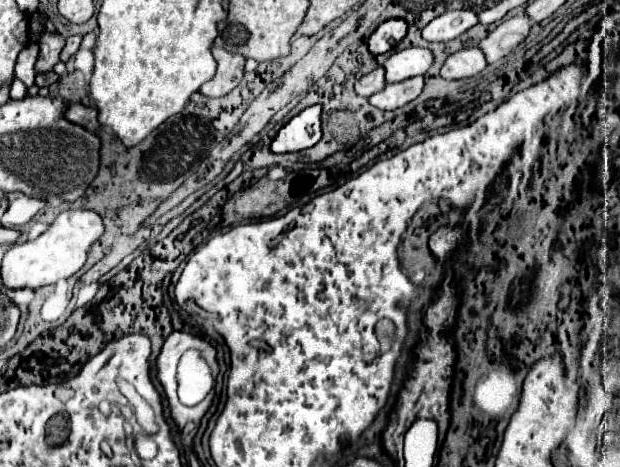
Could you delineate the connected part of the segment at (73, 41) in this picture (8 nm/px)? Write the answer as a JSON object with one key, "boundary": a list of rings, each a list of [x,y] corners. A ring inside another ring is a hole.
{"boundary":[[[81,35],[67,37],[67,45],[61,51],[61,61],[69,61],[69,57],[79,49],[79,43],[81,43]]]}

